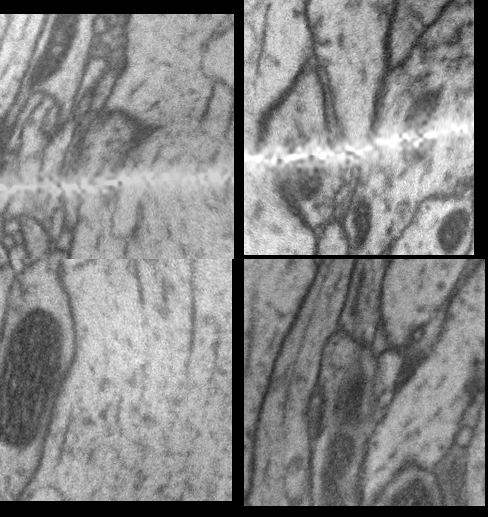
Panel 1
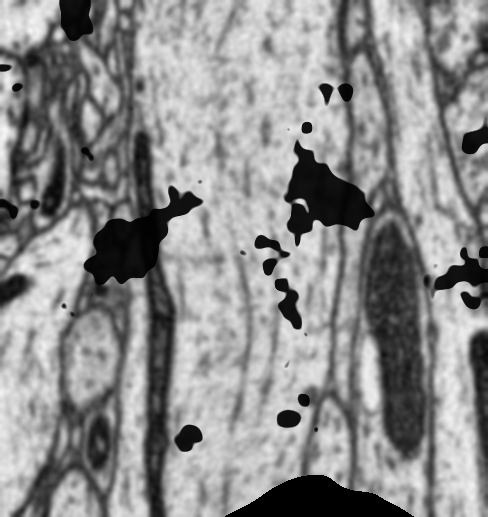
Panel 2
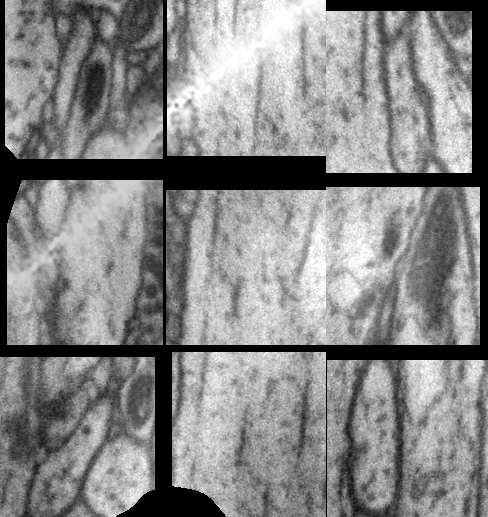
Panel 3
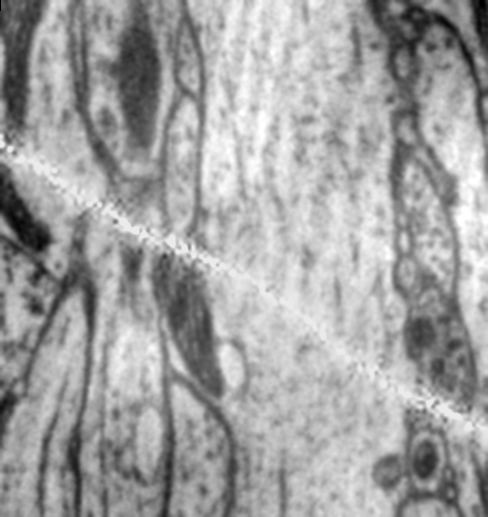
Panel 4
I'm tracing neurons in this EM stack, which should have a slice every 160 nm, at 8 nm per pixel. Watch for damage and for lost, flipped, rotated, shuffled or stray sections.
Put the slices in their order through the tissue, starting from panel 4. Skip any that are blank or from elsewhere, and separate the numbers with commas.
4, 3, 2, 1

